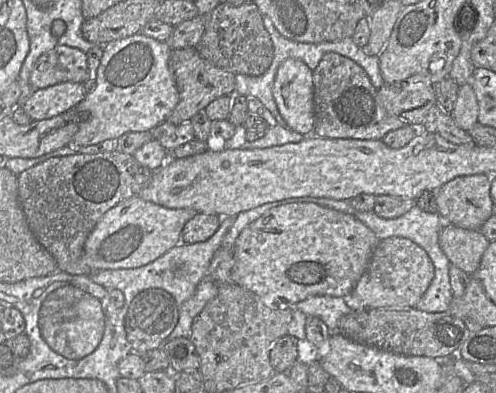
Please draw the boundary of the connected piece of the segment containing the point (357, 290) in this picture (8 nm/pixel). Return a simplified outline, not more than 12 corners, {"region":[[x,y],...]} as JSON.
{"region":[[379,240],[343,296],[352,309],[415,307],[434,277],[412,240]]}

